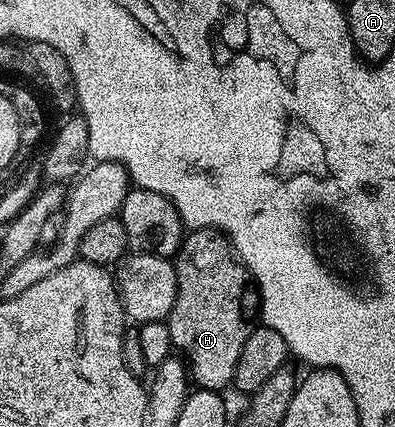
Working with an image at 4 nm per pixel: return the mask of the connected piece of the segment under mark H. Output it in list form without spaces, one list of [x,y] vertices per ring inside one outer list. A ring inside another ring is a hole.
[[[213,227],[189,230],[174,256],[174,266],[176,304],[166,320],[172,346],[182,356],[191,382],[197,388],[223,392],[224,386],[236,378],[242,345],[246,345],[246,337],[250,337],[258,315],[254,280],[247,267],[236,258],[228,236]]]

